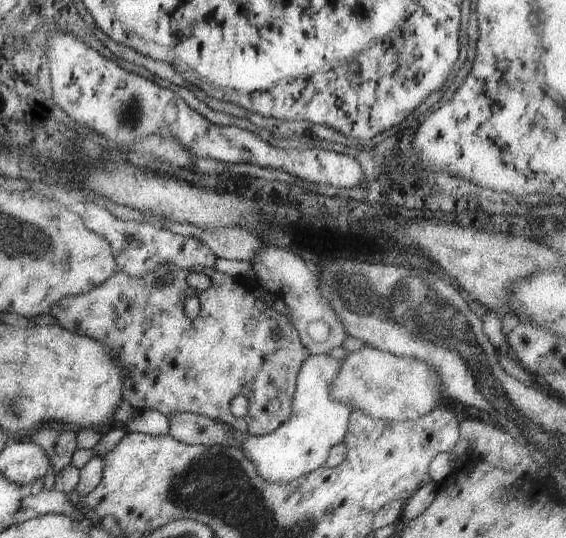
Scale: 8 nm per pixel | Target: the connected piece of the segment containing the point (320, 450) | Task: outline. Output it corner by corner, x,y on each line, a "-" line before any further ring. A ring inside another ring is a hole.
325,353
309,355
301,361
296,374
289,418
275,430
264,435
246,435
231,429
244,455
256,466
256,473
268,483
287,484
314,468
327,458
329,448
342,442
348,426
351,407
328,397
330,380
335,376
340,359

